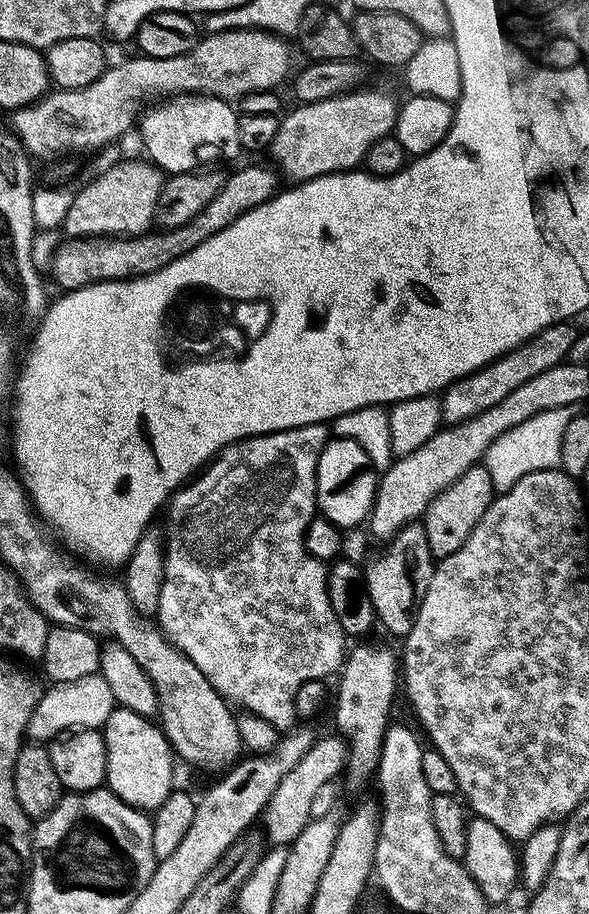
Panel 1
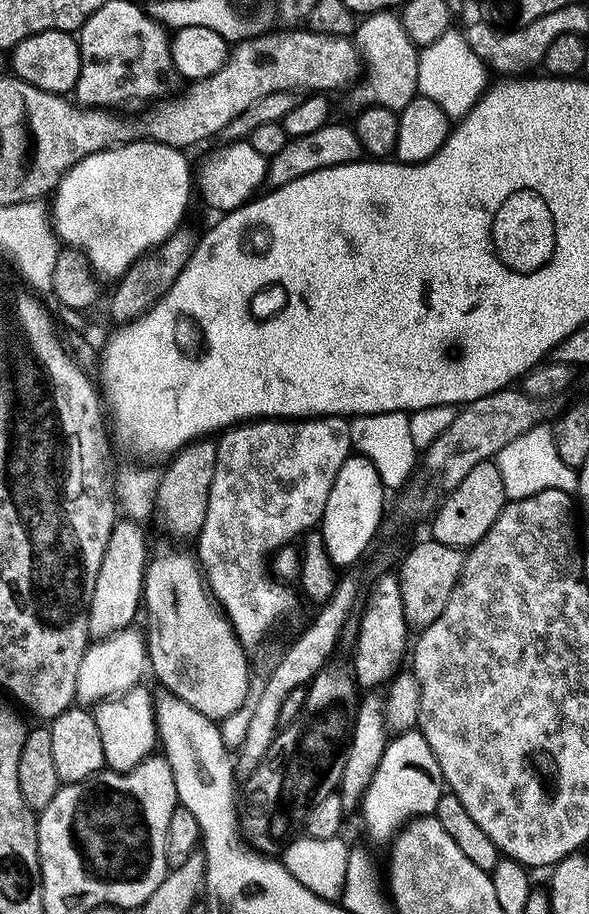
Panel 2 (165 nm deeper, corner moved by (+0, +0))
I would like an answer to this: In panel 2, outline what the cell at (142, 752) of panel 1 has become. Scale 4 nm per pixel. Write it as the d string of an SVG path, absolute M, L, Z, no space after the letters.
M144 686L131 688L129 692L123 692L110 700L99 701L95 705L92 717L94 722L98 722L104 762L111 771L128 772L153 755L158 744L154 696L151 691L148 693Z

